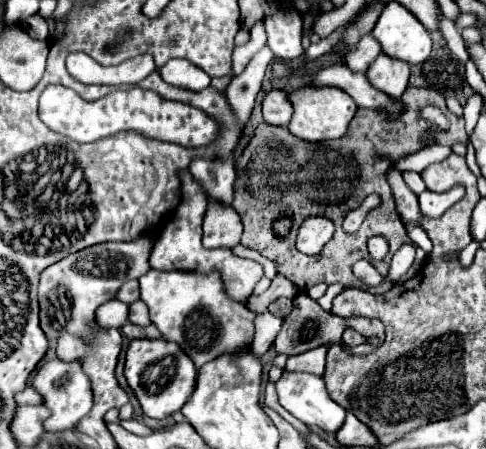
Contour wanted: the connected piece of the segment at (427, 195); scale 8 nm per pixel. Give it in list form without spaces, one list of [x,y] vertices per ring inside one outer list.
[[[456,184],[446,192],[430,192],[424,190],[418,198],[420,198],[420,210],[424,216],[430,218],[438,218],[440,214],[444,214],[452,204],[456,204],[460,198],[464,196],[464,186]]]

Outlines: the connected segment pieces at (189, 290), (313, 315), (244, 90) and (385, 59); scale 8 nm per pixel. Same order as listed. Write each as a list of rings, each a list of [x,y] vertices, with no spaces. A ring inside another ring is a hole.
[[[150,270],[140,278],[140,300],[148,306],[150,318],[162,332],[162,338],[180,344],[196,368],[202,368],[206,362],[222,354],[236,356],[254,340],[256,312],[250,312],[246,304],[240,304],[226,294],[218,272]],[[194,310],[200,310],[200,316],[190,316]]]
[[[298,294],[294,298],[294,310],[290,312],[290,316],[286,316],[284,326],[280,330],[280,334],[274,340],[274,348],[278,354],[286,354],[286,356],[294,356],[318,346],[330,346],[330,344],[342,344],[342,318],[322,310],[318,304],[314,304],[314,300],[308,294]],[[334,328],[338,328],[340,334],[334,334]]]
[[[264,46],[254,56],[254,60],[250,60],[246,70],[240,76],[236,76],[234,80],[230,80],[230,84],[226,88],[226,98],[234,106],[234,112],[240,120],[240,124],[246,124],[254,110],[254,102],[262,88],[262,78],[264,78],[266,66],[270,62],[272,62],[272,50],[268,46]]]
[[[378,54],[378,58],[366,70],[366,76],[376,90],[392,98],[400,98],[408,86],[410,66],[402,60],[394,60],[386,54]]]

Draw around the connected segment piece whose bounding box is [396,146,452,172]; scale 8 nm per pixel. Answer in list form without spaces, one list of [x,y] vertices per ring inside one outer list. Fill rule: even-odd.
[[[430,146],[430,148],[424,148],[416,154],[410,154],[402,160],[396,162],[396,168],[400,172],[406,172],[406,170],[414,170],[414,172],[422,172],[424,168],[428,168],[430,164],[436,164],[436,162],[444,162],[448,156],[452,154],[452,150],[448,146]]]

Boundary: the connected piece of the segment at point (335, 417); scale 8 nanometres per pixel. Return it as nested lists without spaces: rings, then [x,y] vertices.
[[[284,372],[280,376],[280,380],[276,382],[276,390],[278,390],[278,402],[284,410],[288,410],[294,418],[298,418],[300,422],[304,422],[306,426],[316,426],[324,432],[338,432],[346,410],[342,406],[338,406],[330,396],[328,390],[324,386],[324,380],[320,376],[314,374],[306,374],[306,372]]]

